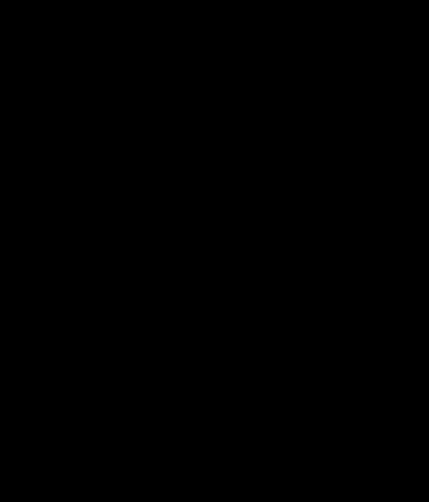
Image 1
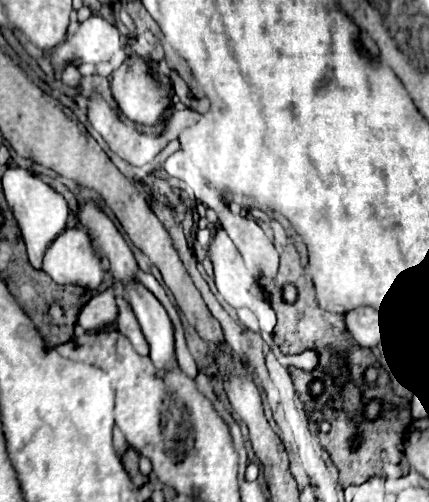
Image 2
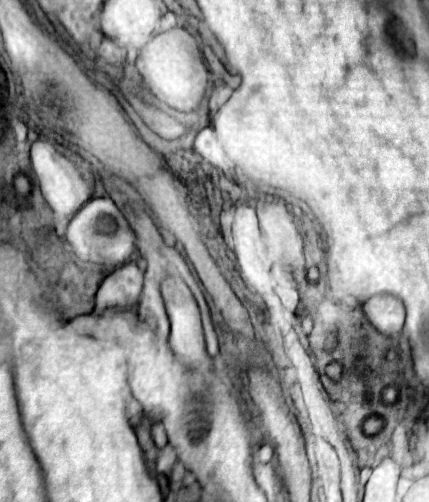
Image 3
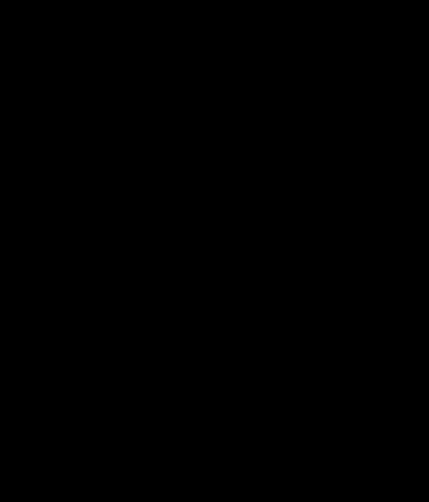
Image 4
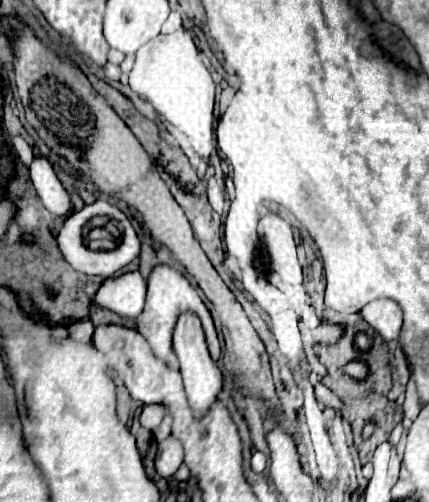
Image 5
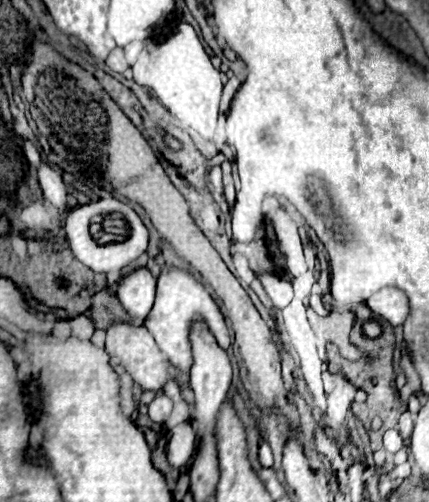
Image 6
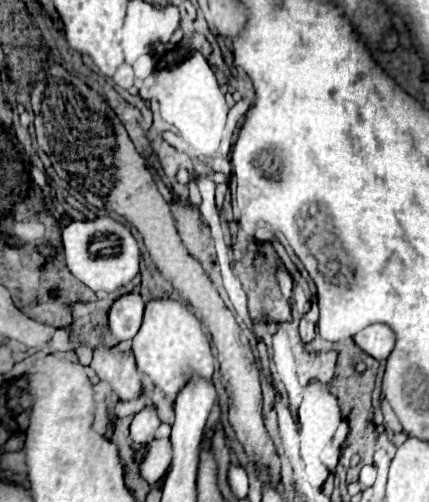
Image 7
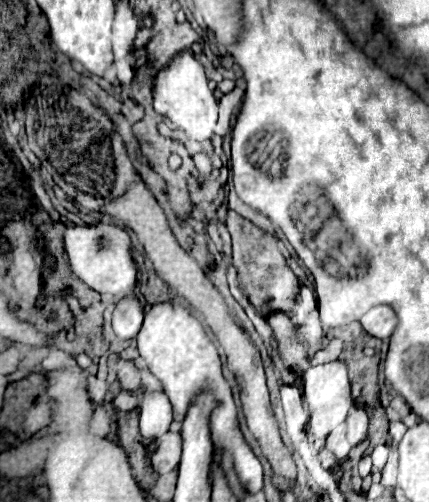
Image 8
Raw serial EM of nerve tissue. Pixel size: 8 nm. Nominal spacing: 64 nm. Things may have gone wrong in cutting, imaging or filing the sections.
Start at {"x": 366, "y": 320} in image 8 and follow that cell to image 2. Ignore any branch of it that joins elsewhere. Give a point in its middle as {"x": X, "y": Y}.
{"x": 366, "y": 325}

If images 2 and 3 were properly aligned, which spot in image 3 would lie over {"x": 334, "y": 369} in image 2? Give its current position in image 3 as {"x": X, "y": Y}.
{"x": 354, "y": 352}

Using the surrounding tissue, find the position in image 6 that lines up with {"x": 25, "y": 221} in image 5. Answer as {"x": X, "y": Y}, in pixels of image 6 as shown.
{"x": 32, "y": 213}

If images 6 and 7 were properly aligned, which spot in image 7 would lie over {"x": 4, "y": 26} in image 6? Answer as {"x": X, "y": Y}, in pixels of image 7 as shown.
{"x": 14, "y": 31}

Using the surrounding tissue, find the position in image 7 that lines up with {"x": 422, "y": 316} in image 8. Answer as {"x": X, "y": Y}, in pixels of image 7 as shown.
{"x": 418, "y": 339}

